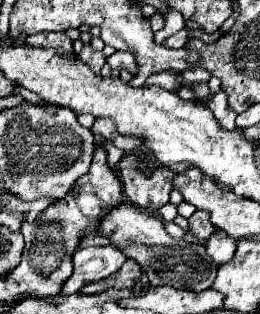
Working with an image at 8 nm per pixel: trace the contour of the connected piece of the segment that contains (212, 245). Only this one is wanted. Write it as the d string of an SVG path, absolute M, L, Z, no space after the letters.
M215 230L211 234L211 238L207 240L207 254L217 262L217 264L225 264L233 258L233 252L235 252L235 240L229 238L227 234L223 234L223 230Z

